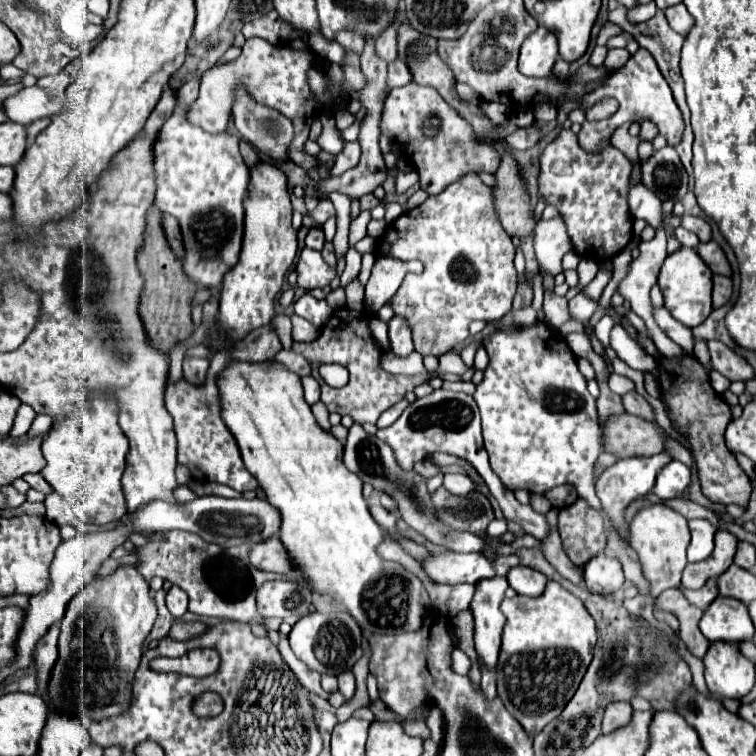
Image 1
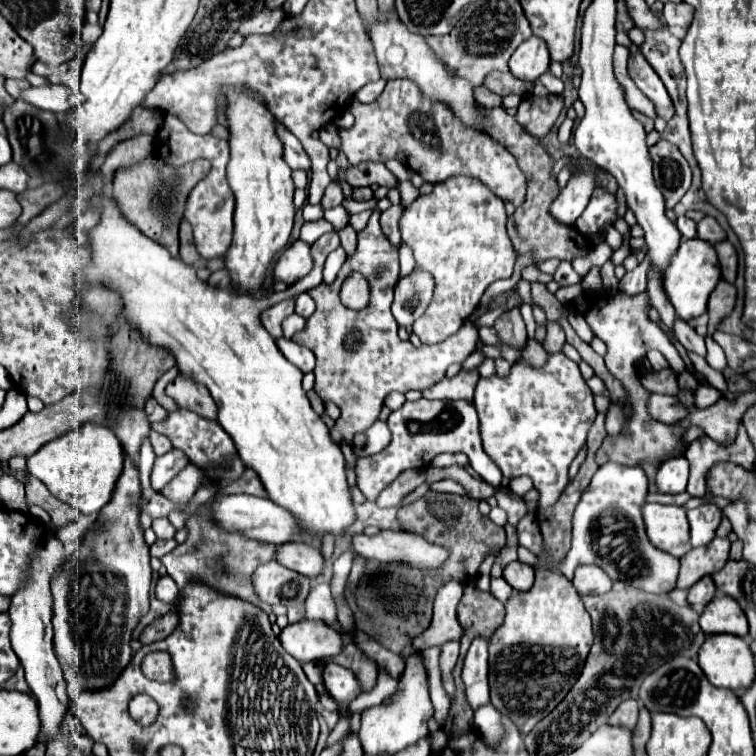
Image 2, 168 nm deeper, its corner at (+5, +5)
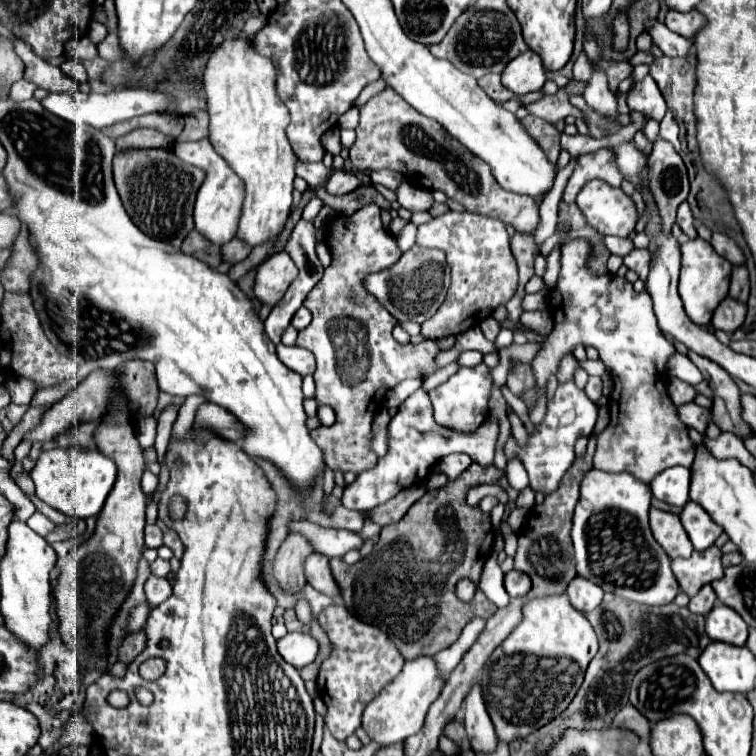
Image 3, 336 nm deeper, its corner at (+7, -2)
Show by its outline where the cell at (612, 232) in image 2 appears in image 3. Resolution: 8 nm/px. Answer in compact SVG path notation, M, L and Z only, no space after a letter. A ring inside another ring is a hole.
M633 248L633 250L623 258L623 264L625 264L629 270L635 270L635 272L639 274L639 278L645 282L647 270L649 270L649 250L637 250L637 248Z

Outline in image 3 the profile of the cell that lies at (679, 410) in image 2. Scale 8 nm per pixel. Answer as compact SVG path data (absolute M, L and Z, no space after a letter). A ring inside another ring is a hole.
M687 402L687 404L677 406L677 414L679 414L679 420L685 426L695 428L699 434L705 434L707 420L709 420L709 410L707 408L701 408L701 406L693 404L693 402Z

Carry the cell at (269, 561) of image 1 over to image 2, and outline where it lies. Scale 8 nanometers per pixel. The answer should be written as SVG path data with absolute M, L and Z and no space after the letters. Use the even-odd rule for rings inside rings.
M303 541L285 543L275 553L275 559L293 571L299 571L305 577L317 577L323 571L321 549L317 549L315 545L303 543Z

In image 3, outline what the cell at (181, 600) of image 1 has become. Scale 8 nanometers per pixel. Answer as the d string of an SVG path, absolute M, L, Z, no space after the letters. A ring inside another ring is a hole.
M149 576L149 580L145 582L145 594L151 606L159 606L161 602L165 602L171 596L171 584L167 578Z

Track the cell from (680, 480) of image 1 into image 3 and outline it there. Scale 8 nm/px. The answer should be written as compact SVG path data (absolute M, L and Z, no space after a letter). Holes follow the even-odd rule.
M673 466L663 470L649 486L657 500L663 500L673 506L685 506L689 502L689 482L691 470L683 466Z

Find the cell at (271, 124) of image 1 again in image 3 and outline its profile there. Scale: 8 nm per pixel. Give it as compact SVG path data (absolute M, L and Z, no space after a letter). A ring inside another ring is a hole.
M297 160L295 174L301 176L309 186L319 186L327 180L327 168L321 162L319 164L303 164Z

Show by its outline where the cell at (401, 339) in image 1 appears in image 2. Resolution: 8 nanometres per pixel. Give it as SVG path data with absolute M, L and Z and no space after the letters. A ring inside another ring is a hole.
M413 269L409 275L401 277L395 285L393 317L401 327L413 325L431 303L435 289L435 279L425 269Z

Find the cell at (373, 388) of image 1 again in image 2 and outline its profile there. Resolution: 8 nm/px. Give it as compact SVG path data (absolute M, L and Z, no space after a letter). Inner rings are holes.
M379 209L371 213L367 227L357 235L355 253L347 255L345 261L349 271L359 271L369 281L371 285L369 307L353 311L339 301L341 281L345 279L345 265L343 265L333 283L323 281L307 291L315 301L317 309L307 319L305 329L293 335L293 341L303 343L317 357L315 393L325 401L331 399L341 409L341 417L329 431L331 439L337 445L341 445L341 441L347 441L351 445L357 433L369 429L381 413L383 399L391 391L407 393L409 389L427 389L435 385L445 377L447 367L451 363L463 363L475 351L477 343L477 329L471 325L471 321L465 321L455 335L435 345L415 347L411 341L401 341L397 337L397 321L391 315L391 301L393 301L393 287L399 279L399 255L397 247L383 235L379 215L381 215Z

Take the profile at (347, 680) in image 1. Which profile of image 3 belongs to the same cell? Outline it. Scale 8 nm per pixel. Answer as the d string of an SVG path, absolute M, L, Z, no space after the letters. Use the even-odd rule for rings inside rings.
M343 604L329 606L319 614L319 624L333 644L331 656L321 664L317 688L327 704L325 726L337 740L345 740L361 726L365 706L387 686L403 668L403 656L395 644L375 626L363 624L353 618Z

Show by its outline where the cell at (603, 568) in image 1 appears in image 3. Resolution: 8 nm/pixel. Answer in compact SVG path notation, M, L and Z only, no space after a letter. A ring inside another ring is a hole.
M575 576L567 586L567 596L577 610L591 612L593 608L597 608L601 604L603 590L599 586L595 586L595 582Z

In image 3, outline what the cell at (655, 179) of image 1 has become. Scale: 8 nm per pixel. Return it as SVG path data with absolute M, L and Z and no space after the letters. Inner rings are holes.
M657 138L653 142L653 150L649 154L649 184L651 194L659 206L663 230L671 232L675 212L679 204L687 200L689 180L681 156L667 140Z

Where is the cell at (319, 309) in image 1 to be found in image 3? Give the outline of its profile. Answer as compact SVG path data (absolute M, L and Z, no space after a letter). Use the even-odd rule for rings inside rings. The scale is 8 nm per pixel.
M301 306L301 308L295 312L293 320L291 320L291 324L293 324L297 330L307 328L307 326L309 326L309 322L311 322L311 312L309 312L305 306Z

